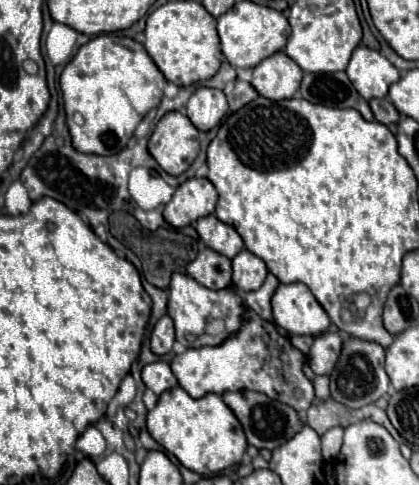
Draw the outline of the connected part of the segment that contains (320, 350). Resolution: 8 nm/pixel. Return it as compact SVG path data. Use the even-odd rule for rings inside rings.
M324 332L316 336L310 352L308 352L308 366L316 374L330 374L336 366L336 360L342 350L342 338L336 332Z

